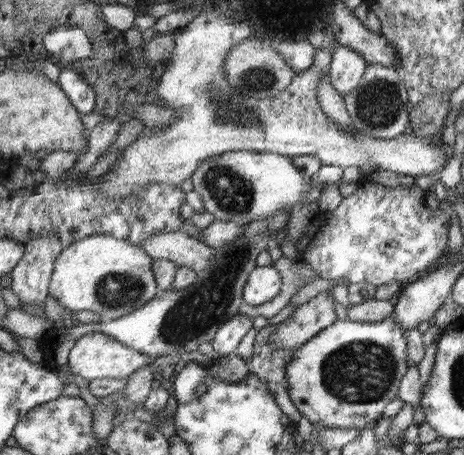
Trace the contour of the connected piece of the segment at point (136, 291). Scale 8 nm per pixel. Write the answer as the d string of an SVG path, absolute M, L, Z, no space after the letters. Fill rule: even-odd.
M94 235L65 247L56 258L49 294L71 311L94 311L103 319L118 319L141 308L158 293L153 258L145 248L110 235Z

